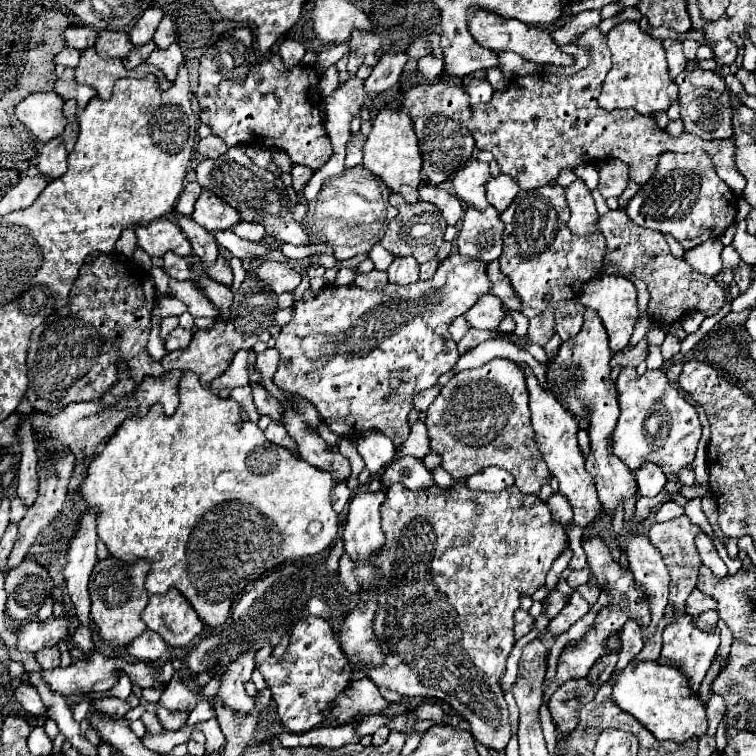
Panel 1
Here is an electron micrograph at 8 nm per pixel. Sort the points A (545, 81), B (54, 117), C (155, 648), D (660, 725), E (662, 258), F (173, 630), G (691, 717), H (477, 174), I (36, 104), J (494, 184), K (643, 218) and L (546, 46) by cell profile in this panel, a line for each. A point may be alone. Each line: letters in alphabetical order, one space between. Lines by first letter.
A
B I
C
D G
E
F
H
J
K
L

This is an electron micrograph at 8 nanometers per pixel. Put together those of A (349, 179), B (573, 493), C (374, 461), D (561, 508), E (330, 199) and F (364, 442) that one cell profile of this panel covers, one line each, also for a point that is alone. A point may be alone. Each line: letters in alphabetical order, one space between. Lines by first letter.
A E
B
C F
D

